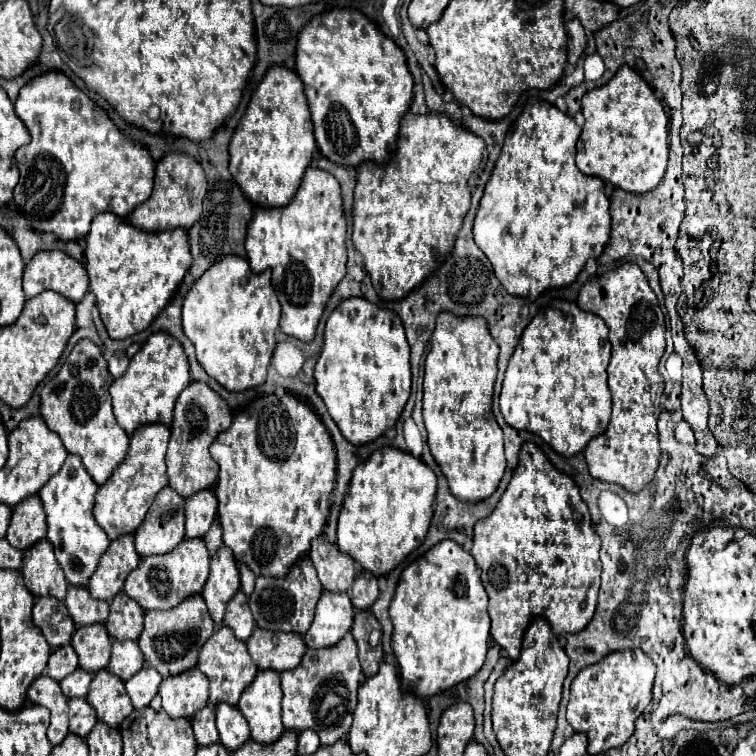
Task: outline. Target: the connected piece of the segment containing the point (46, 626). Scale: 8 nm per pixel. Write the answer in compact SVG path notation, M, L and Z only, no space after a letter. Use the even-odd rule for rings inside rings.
M36 598L34 624L42 630L54 650L68 644L76 630L72 618L68 616L66 604L56 598Z

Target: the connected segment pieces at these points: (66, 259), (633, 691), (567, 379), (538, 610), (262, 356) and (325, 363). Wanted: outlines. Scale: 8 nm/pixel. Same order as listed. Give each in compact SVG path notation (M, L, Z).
M50 250L38 252L24 270L24 294L34 298L44 290L54 290L78 304L88 292L88 274L86 268L72 256Z
M640 648L618 650L608 654L598 664L584 668L570 688L566 718L574 732L588 736L588 752L602 754L622 746L634 734L634 722L652 700L652 682L656 664Z
M556 300L542 310L524 330L516 352L512 354L506 378L500 394L500 412L508 424L516 430L528 430L538 434L560 456L574 456L586 448L586 444L600 436L610 422L610 388L606 366L610 360L608 328L600 316L584 312L576 302Z
M528 442L520 450L520 464L512 474L512 480L502 494L498 506L490 516L476 522L474 546L470 554L480 568L480 580L488 592L490 606L490 636L494 642L508 652L512 660L518 660L522 648L524 630L530 622L540 616L546 618L554 634L576 634L588 626L596 612L598 588L600 588L600 538L590 524L590 512L580 498L576 482L570 476L560 474L544 456L544 452Z
M226 256L196 280L182 306L182 328L196 348L200 366L230 392L264 384L276 348L280 304L270 286L270 272L264 272L264 278L250 276L252 270L244 258Z
M360 298L342 300L340 306L332 312L326 322L324 332L324 348L316 362L316 392L324 400L332 420L340 428L342 436L348 438L350 444L362 446L378 436L382 436L388 428L398 422L400 412L404 410L410 396L410 348L406 342L404 328L400 318L392 310L382 310L376 304Z

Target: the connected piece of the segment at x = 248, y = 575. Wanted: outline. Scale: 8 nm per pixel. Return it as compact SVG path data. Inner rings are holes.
M240 564L240 580L242 580L242 590L244 590L244 592L250 592L250 590L254 588L256 576L254 576L254 572L252 572L248 566L242 566L242 564Z

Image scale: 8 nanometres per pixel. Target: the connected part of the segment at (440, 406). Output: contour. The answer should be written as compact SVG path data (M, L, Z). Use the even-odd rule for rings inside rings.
M442 312L436 320L436 328L430 340L430 350L424 364L424 424L428 432L428 446L442 468L442 474L448 480L450 492L454 498L476 504L486 500L498 488L506 460L502 446L502 430L492 416L492 388L496 380L496 358L498 344L488 332L484 318L458 318L448 312Z

